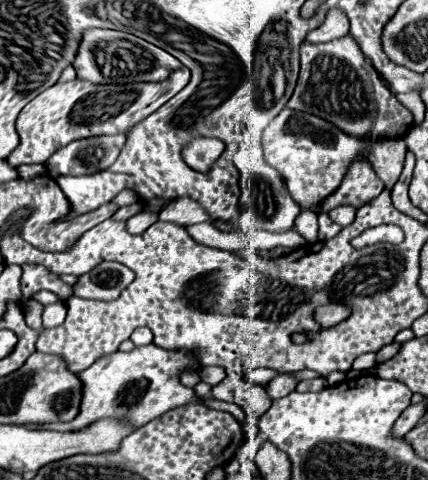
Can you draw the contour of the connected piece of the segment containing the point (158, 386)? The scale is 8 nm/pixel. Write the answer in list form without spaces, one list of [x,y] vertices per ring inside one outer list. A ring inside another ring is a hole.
[[[154,343],[144,345],[144,347],[136,347],[130,353],[116,351],[112,355],[100,357],[88,369],[78,373],[80,381],[84,383],[84,397],[82,397],[80,413],[74,420],[67,423],[28,424],[24,427],[55,431],[78,431],[78,429],[90,425],[92,421],[98,421],[104,417],[126,419],[132,425],[142,427],[148,421],[164,415],[166,411],[194,403],[198,399],[194,389],[188,389],[180,383],[180,373],[184,369],[190,369],[190,367],[194,369],[196,365],[198,365],[198,361],[196,361],[196,357],[192,357],[192,353],[176,353],[176,351],[160,349]],[[130,391],[132,391],[132,397],[130,397]]]

